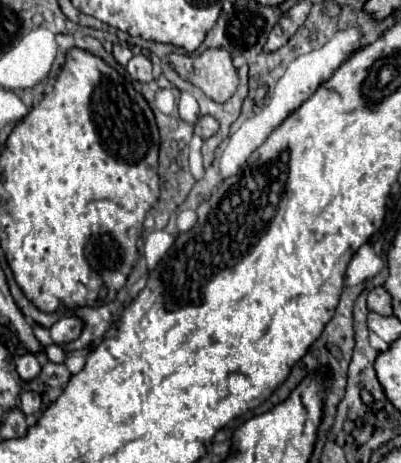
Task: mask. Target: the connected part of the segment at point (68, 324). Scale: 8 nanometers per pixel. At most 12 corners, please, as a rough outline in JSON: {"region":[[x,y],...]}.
{"region":[[64,316],[50,328],[54,344],[72,342],[82,332],[78,316]]}

